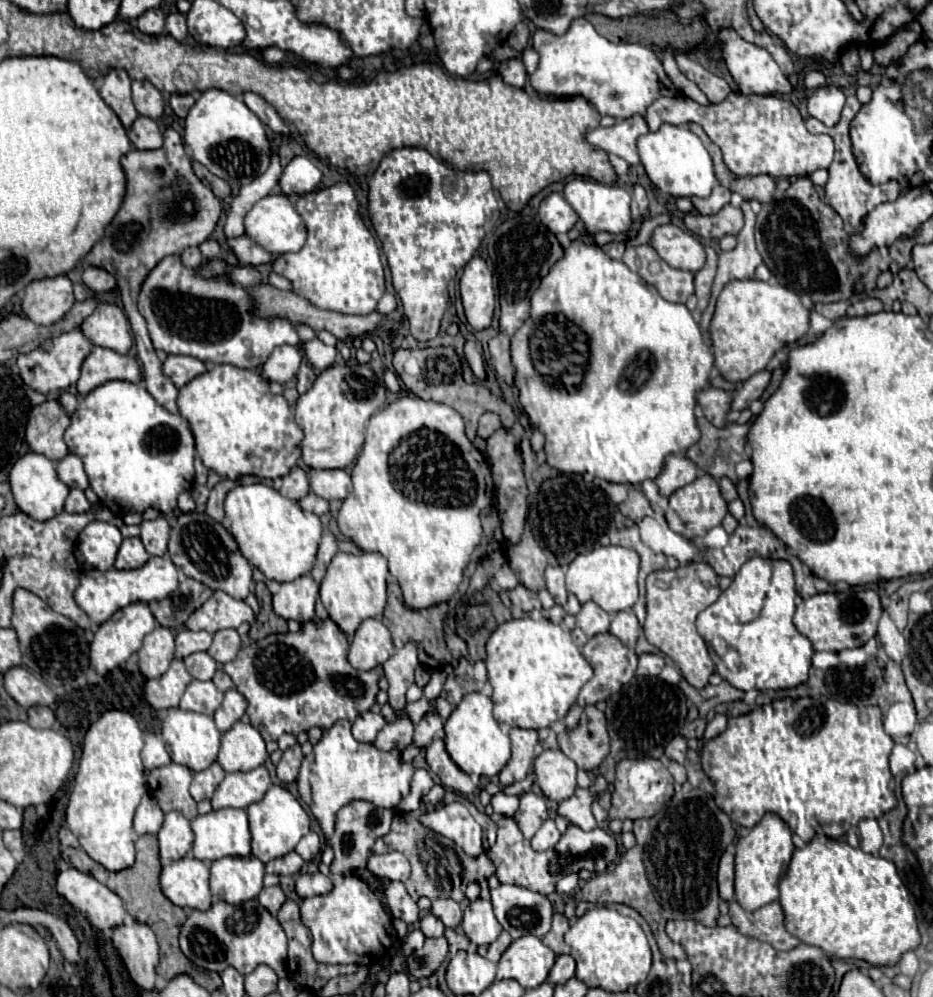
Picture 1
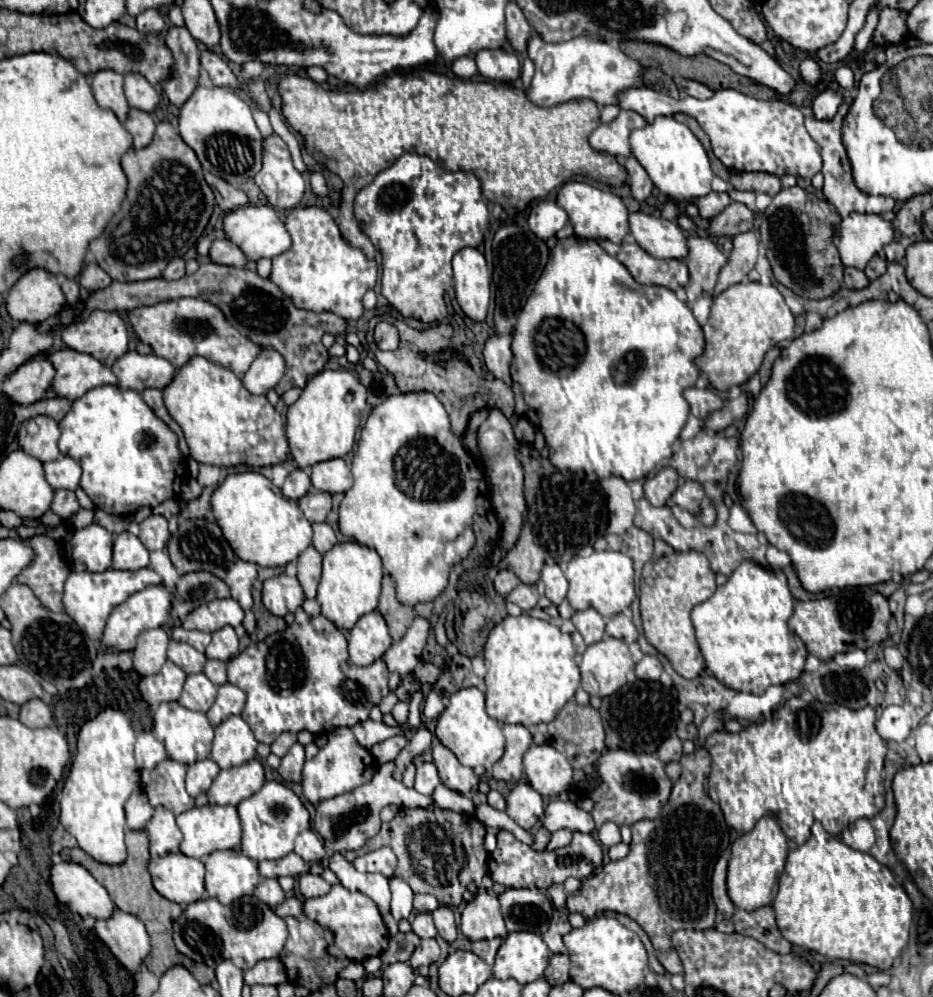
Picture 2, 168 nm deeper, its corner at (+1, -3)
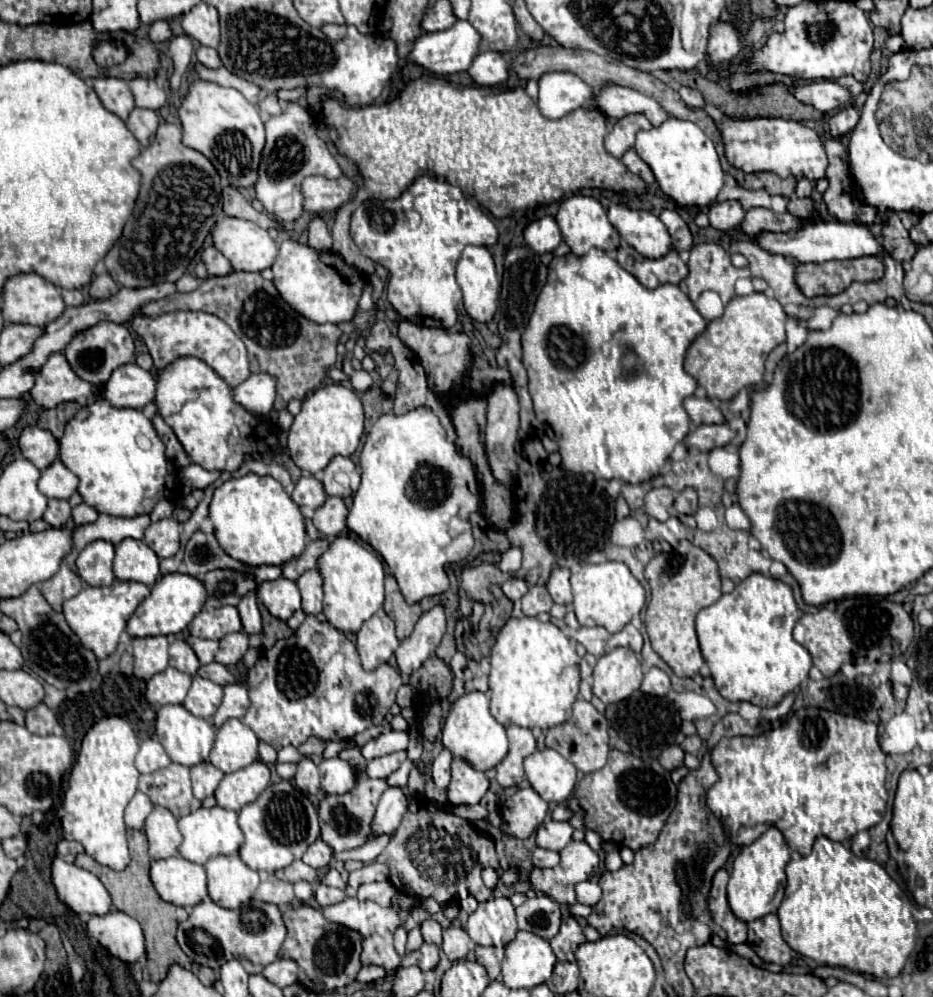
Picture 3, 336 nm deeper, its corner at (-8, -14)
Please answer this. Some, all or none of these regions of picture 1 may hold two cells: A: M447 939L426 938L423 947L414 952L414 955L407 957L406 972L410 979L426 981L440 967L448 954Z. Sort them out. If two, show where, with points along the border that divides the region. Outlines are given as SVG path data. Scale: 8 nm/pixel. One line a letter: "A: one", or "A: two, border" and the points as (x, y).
A: one

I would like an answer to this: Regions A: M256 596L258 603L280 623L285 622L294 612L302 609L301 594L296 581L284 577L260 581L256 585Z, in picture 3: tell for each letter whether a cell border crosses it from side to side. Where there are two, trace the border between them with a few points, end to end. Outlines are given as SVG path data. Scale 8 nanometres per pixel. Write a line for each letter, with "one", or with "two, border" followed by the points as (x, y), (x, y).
A: one

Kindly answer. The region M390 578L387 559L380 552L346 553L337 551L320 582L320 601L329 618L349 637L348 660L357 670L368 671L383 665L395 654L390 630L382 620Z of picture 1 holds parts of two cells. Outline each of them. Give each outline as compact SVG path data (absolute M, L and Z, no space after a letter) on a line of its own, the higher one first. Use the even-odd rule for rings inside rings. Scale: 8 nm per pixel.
M337 551L320 582L319 599L323 602L329 618L337 623L347 637L352 638L363 620L382 617L389 578L387 559L380 552L360 551L353 554Z
M382 617L363 620L355 635L349 638L348 660L351 666L357 670L368 671L383 665L391 658L396 647L389 631Z

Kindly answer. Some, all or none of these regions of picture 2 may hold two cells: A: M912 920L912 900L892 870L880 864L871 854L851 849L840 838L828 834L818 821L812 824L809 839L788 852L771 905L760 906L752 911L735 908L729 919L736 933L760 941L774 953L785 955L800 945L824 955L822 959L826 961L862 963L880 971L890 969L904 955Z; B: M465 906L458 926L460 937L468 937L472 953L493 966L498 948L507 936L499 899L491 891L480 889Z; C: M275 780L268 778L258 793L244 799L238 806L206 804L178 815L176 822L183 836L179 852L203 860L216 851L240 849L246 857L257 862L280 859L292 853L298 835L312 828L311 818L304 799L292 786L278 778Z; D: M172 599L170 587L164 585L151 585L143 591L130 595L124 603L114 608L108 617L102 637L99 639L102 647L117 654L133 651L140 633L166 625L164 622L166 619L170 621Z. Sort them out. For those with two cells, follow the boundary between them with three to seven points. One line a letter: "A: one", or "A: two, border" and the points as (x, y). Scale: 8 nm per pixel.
A: two, border (772, 905), (779, 932), (794, 947)
B: two, border (502, 939), (494, 937), (473, 940), (469, 943)
C: two, border (237, 806), (236, 812), (241, 825), (240, 848)
D: one

